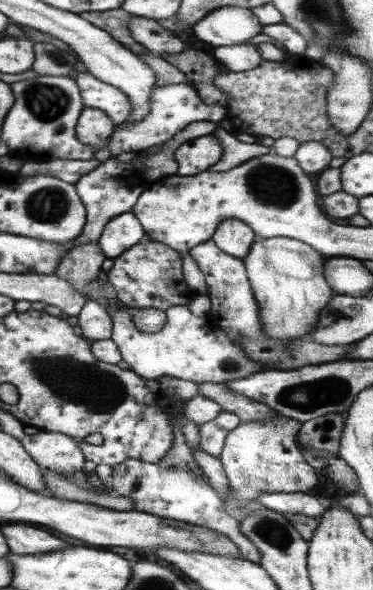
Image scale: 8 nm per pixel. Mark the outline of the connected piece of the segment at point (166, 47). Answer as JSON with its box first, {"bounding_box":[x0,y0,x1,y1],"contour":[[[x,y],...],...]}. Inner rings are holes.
{"bounding_box":[129,17,185,55],"contour":[[[131,17],[129,30],[137,43],[155,55],[179,54],[185,48],[178,33],[163,29],[155,19]]]}

